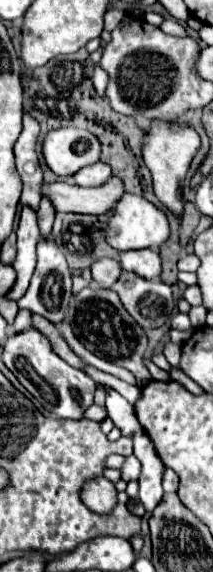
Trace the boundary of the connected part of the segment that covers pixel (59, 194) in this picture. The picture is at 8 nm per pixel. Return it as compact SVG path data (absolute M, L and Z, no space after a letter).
M111 177L107 183L99 187L79 187L71 183L45 183L43 181L43 197L47 197L55 211L61 213L89 213L101 215L115 207L115 201L125 193L121 179Z

